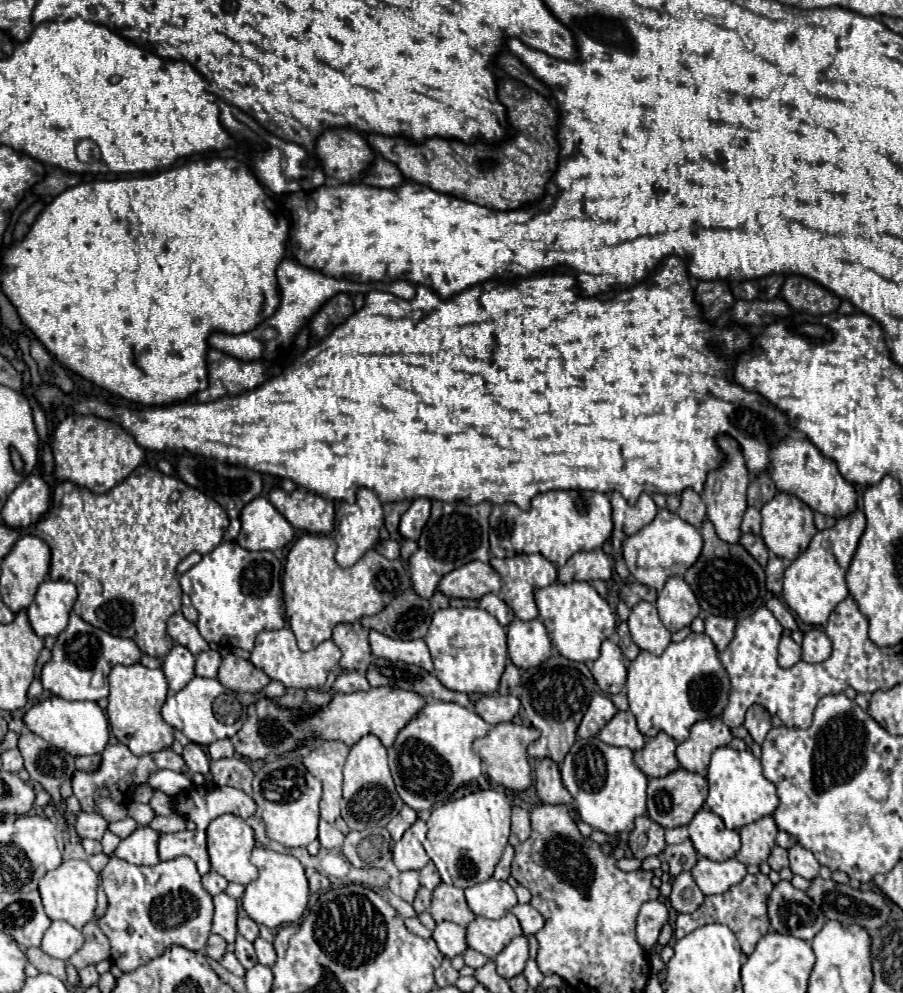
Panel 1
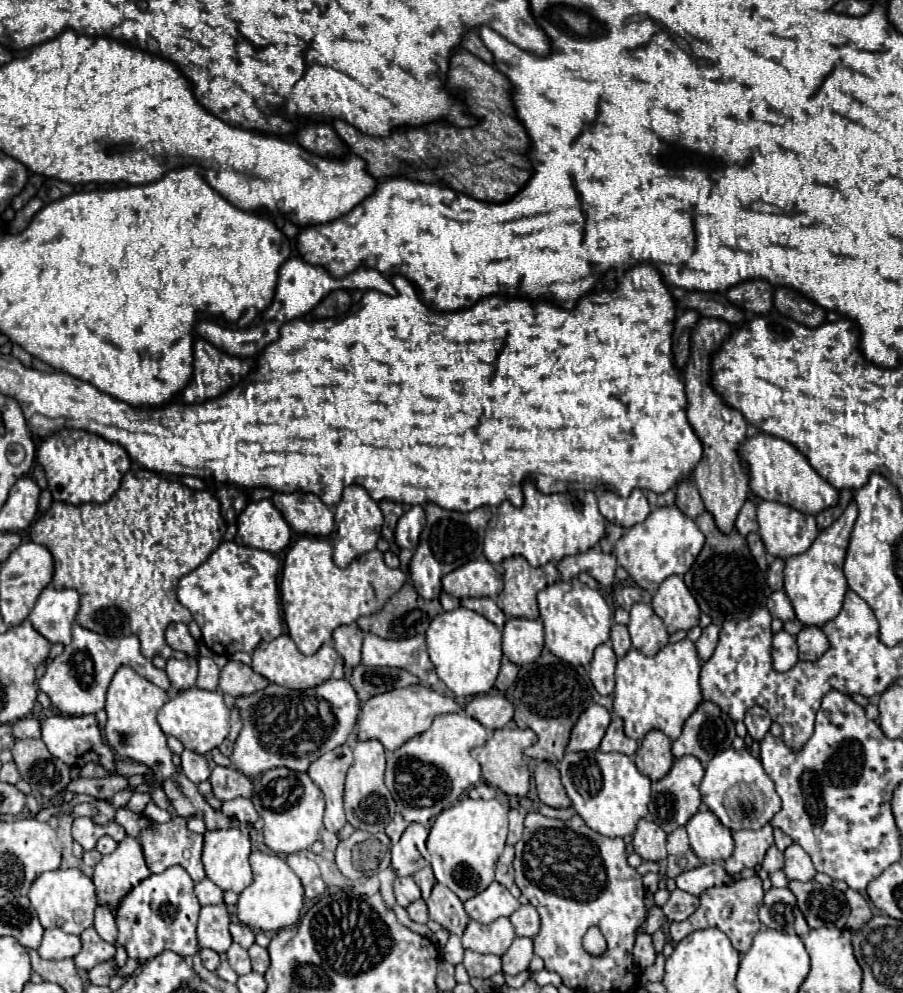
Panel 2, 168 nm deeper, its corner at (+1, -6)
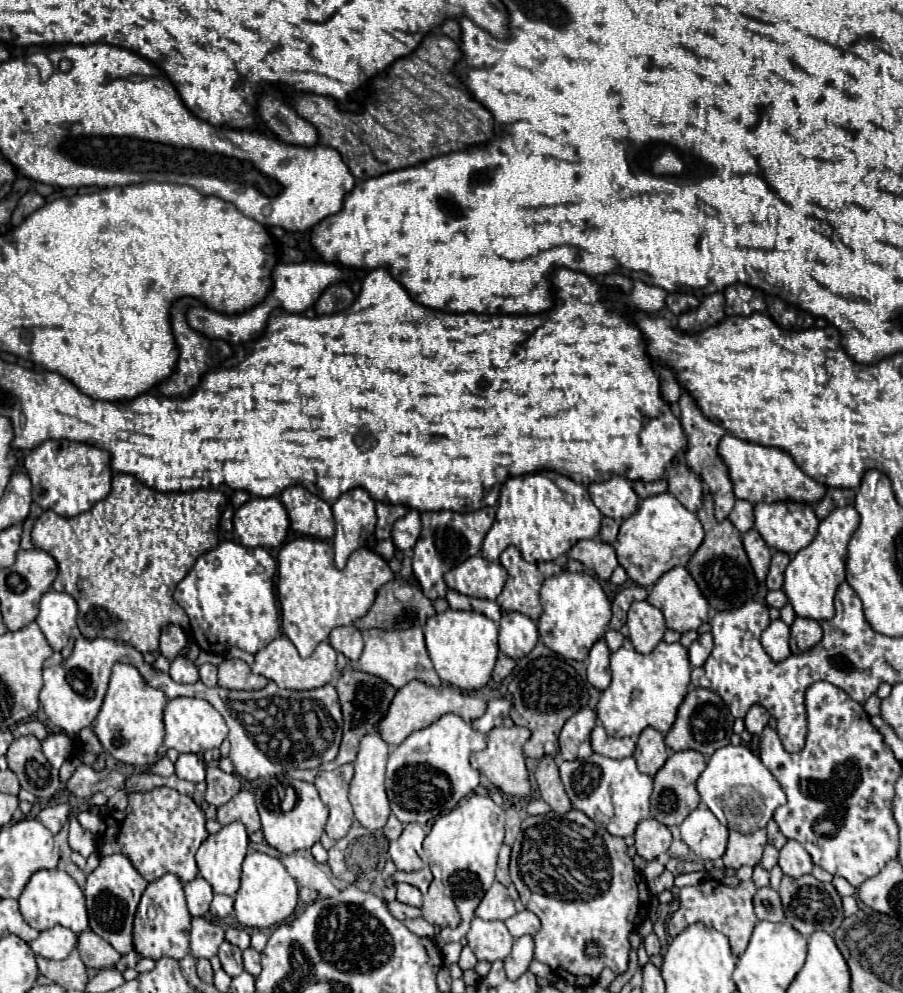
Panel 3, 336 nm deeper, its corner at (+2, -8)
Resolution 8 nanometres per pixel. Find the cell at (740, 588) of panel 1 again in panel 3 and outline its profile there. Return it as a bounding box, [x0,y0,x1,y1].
[686,487,758,611]

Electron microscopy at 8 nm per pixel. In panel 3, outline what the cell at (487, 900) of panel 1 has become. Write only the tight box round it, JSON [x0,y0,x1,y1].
[476,881,516,921]

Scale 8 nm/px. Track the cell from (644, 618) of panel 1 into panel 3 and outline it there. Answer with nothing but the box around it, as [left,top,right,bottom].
[626,601,666,653]

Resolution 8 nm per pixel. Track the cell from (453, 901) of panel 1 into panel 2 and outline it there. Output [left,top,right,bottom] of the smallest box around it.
[427,883,469,935]

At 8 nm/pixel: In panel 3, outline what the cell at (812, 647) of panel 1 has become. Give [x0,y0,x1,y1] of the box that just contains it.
[790,617,822,653]

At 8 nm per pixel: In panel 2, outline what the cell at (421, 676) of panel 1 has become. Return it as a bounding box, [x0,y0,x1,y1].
[349,665,421,703]

